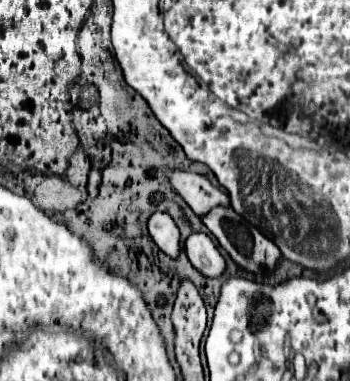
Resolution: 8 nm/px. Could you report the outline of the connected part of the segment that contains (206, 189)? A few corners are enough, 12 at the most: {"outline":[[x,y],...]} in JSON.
{"outline":[[154,169],[166,173],[172,189],[196,215],[228,205],[224,191],[204,175]]}

